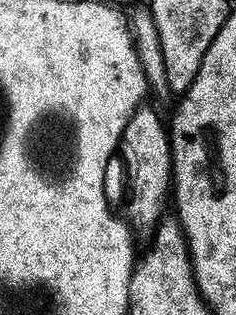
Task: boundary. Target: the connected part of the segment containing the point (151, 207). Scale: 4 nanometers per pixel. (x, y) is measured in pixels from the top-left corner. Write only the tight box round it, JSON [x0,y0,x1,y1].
[119,104,173,236]

